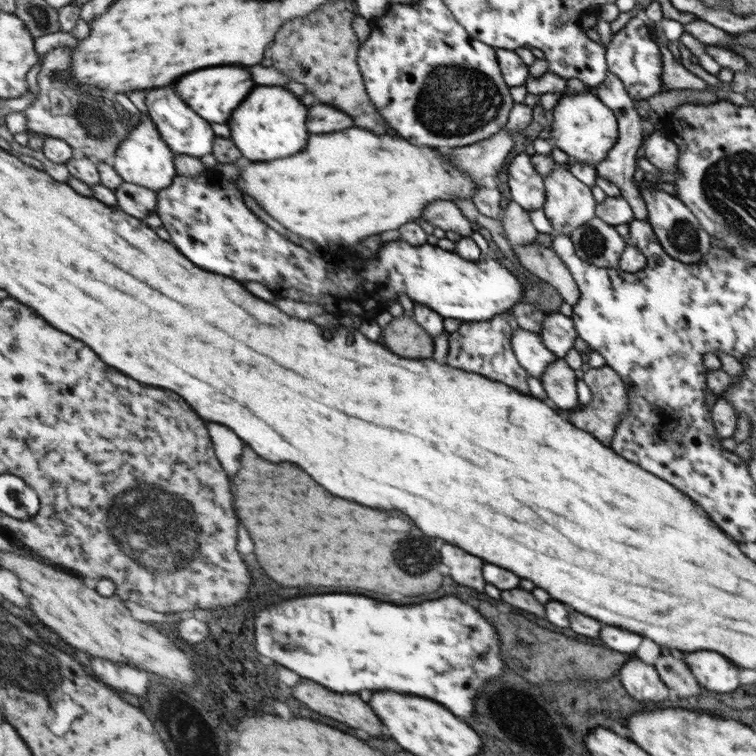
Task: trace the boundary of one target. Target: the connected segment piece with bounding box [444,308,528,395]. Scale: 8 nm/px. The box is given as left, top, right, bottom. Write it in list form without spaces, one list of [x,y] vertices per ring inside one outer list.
[[[511,309],[496,314],[486,321],[461,323],[455,332],[447,337],[447,357],[444,364],[457,367],[459,370],[484,375],[493,382],[505,383],[520,394],[528,394],[528,375],[524,367],[516,359],[512,350],[512,334],[520,328],[519,323],[513,318]]]

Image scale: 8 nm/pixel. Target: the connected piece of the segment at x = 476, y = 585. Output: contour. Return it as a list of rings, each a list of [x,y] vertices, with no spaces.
[[[451,544],[441,546],[441,564],[449,568],[449,576],[467,588],[483,590],[485,582],[481,578],[481,560],[463,552],[461,548],[455,548]]]

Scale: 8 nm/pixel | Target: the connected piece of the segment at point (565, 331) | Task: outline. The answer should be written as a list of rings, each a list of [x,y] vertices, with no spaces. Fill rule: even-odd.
[[[557,312],[545,314],[543,326],[538,335],[543,346],[549,352],[552,352],[558,358],[562,358],[573,347],[577,332],[573,328],[570,317]]]

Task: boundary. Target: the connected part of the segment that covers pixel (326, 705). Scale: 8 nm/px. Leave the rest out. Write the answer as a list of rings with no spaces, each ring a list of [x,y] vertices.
[[[299,678],[299,682],[291,688],[295,700],[303,702],[309,710],[333,718],[349,728],[357,728],[367,732],[369,736],[381,734],[381,724],[369,706],[357,698],[355,694],[337,694],[315,682]]]

